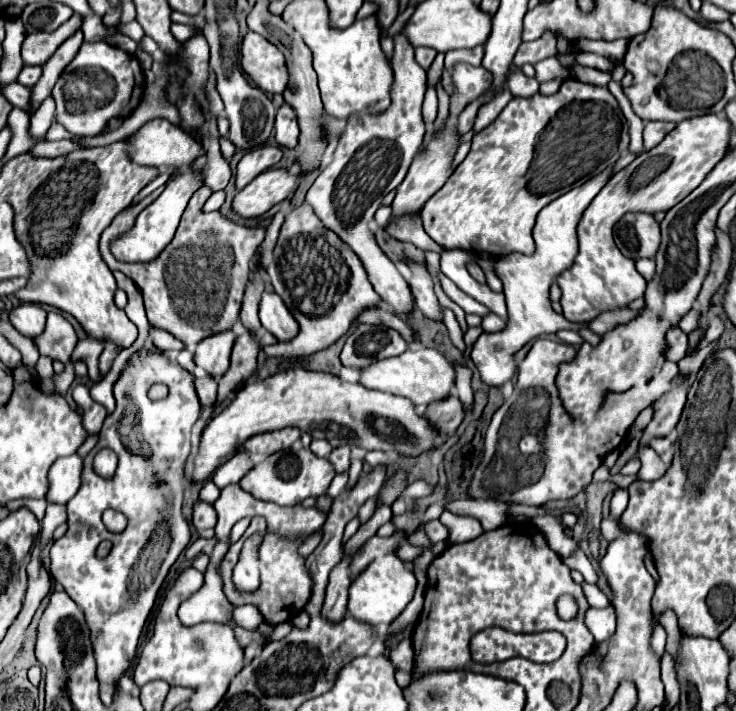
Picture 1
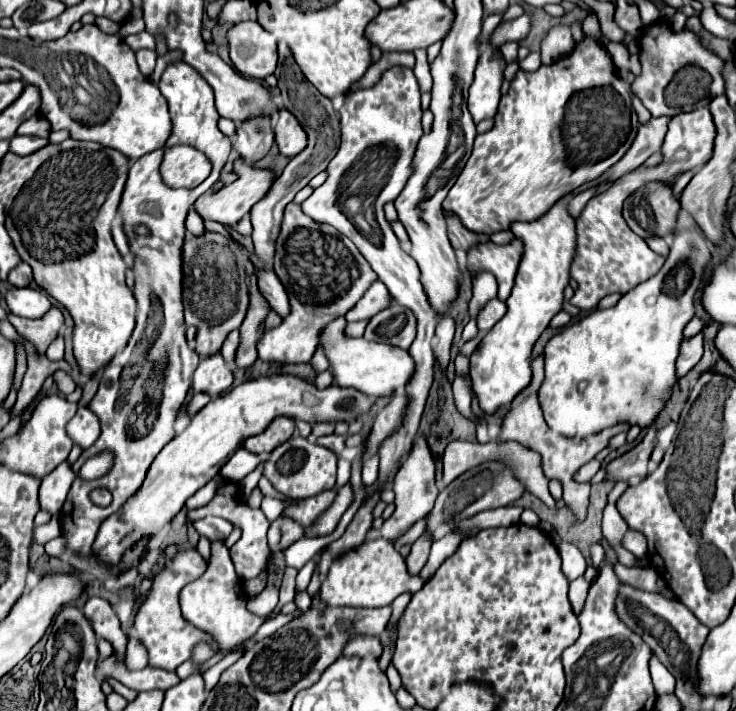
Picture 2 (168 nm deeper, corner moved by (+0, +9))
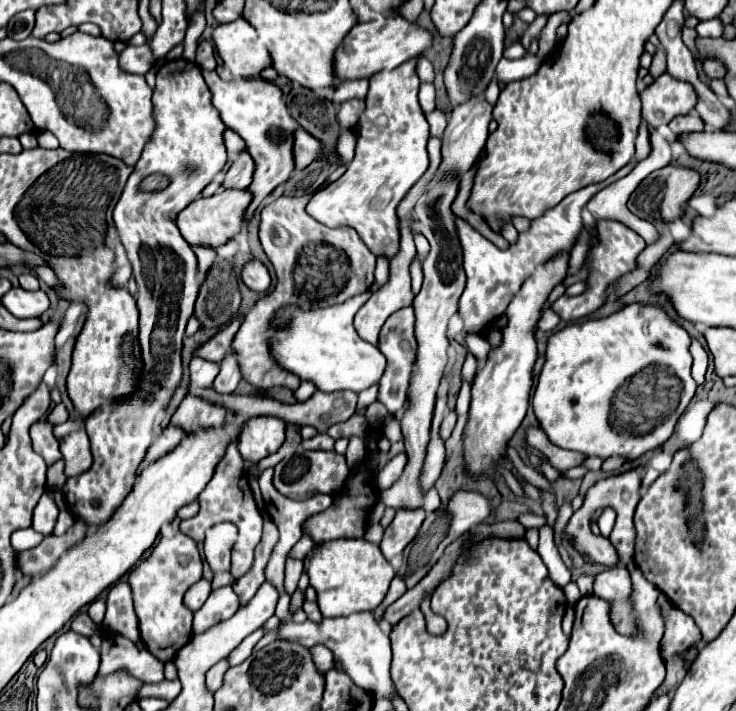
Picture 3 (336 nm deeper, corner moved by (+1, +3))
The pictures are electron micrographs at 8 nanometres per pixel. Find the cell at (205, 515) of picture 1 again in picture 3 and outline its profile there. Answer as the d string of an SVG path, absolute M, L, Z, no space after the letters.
M219 523L205 537L205 559L213 573L231 571L231 547L235 541L235 525Z

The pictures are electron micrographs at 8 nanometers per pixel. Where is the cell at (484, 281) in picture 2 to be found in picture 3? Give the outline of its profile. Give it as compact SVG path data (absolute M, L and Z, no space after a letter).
M467 335L467 337L465 337L465 343L467 343L469 353L475 355L477 363L483 365L483 361L487 359L487 353L491 353L491 345L489 345L489 341L487 341L485 337L481 337L481 335L471 335L471 337Z

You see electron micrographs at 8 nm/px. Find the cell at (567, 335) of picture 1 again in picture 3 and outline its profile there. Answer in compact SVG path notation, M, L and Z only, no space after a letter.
M547 309L547 311L543 313L541 321L539 321L539 329L541 329L541 331L553 331L559 323L561 323L561 319L559 319L551 309Z

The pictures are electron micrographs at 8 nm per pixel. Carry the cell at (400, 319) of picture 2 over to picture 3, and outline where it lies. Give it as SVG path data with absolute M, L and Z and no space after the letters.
M407 307L391 313L391 317L387 317L379 335L379 349L387 357L387 369L379 381L379 401L391 403L391 415L403 409L405 403L405 393L409 387L409 377L411 377L411 369L415 363L415 349L417 349L413 329L415 329L415 313L413 307Z

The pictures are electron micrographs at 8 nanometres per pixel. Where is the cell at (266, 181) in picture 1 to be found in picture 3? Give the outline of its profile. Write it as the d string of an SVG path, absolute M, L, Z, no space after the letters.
M225 189L221 193L215 193L207 199L199 197L193 203L189 203L175 219L177 229L181 231L181 235L185 237L185 241L191 247L209 247L215 249L227 241L231 241L233 237L239 235L239 231L243 229L243 215L247 205L251 203L251 193L247 189L239 191L239 189Z

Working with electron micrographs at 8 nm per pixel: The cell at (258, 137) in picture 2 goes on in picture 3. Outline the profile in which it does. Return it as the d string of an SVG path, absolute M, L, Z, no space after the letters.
M243 151L237 161L229 167L225 179L223 179L223 189L247 189L251 183L255 171L255 163L251 159L251 155L247 155L247 151Z

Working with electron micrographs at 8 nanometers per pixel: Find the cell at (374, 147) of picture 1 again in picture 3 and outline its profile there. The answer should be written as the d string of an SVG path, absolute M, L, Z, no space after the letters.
M417 57L393 71L379 71L369 79L367 109L355 125L355 159L341 179L315 193L307 205L307 213L327 227L355 227L371 253L389 259L399 251L397 205L429 167L429 125L417 103L419 77L415 73L415 61Z

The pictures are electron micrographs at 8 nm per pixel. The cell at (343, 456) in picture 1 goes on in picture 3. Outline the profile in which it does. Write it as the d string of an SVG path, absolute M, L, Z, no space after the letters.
M317 433L315 437L301 441L301 447L303 449L323 449L323 451L331 451L333 449L333 443L335 443L335 439L331 439L327 433Z

